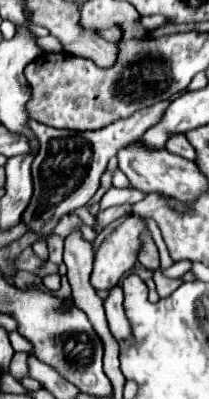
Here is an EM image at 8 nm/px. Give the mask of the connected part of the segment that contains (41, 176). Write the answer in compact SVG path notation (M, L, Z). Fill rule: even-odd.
M160 101L152 107L136 111L134 115L130 115L126 119L114 121L98 131L54 129L54 127L48 127L48 125L42 125L42 123L30 119L28 127L40 141L40 151L32 161L34 193L32 193L32 199L26 207L26 211L22 213L22 223L26 225L26 229L40 237L48 237L64 215L72 213L78 207L84 207L96 193L96 189L100 185L100 177L106 171L108 159L114 157L118 149L140 139L150 127L160 123L168 105L170 105L170 101Z

